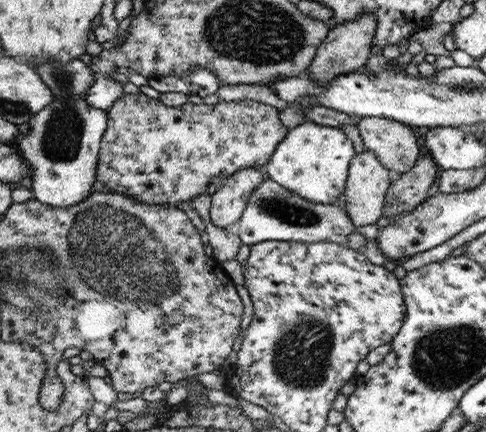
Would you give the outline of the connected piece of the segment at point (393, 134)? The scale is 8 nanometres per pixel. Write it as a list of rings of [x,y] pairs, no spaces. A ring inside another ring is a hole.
[[[362,117],[357,128],[365,148],[379,156],[392,174],[406,173],[417,163],[419,146],[410,126],[387,118]]]

